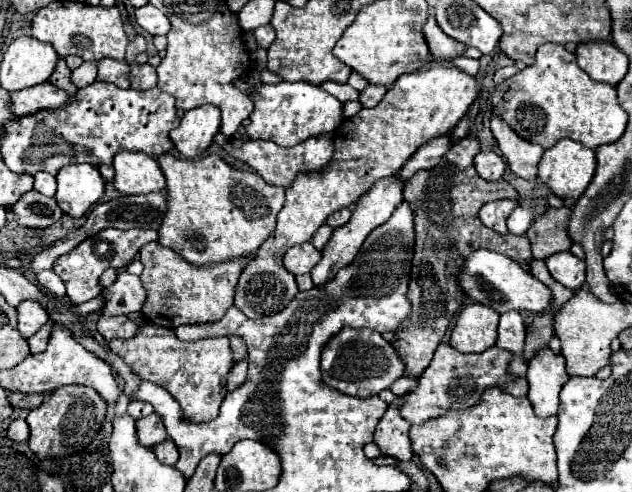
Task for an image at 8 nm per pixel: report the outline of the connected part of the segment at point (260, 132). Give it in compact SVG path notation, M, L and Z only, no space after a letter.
M251 74L247 82L257 88L257 94L251 98L255 102L255 110L249 116L249 140L271 140L279 146L295 146L311 136L329 134L343 122L343 104L321 86L311 86L307 82L279 82L275 86L267 86L257 74Z

